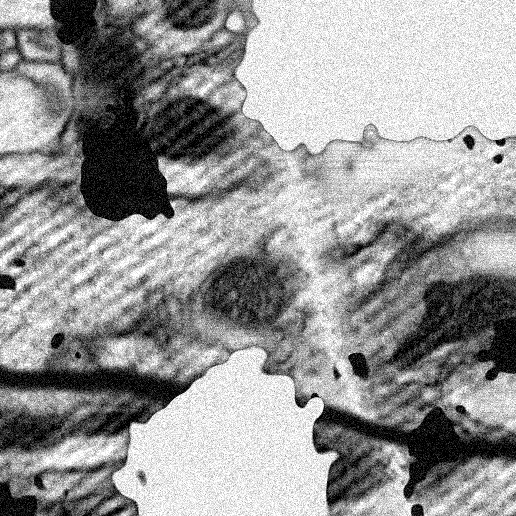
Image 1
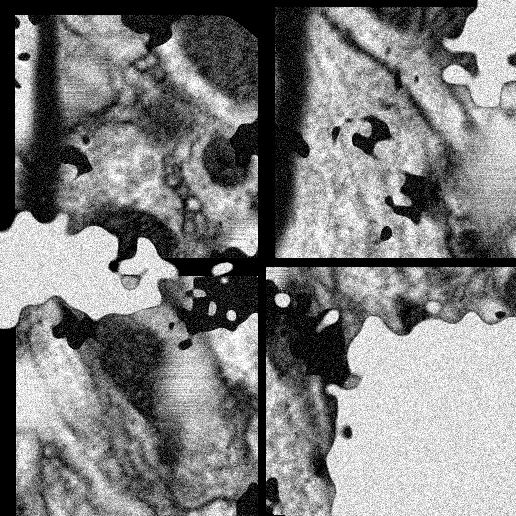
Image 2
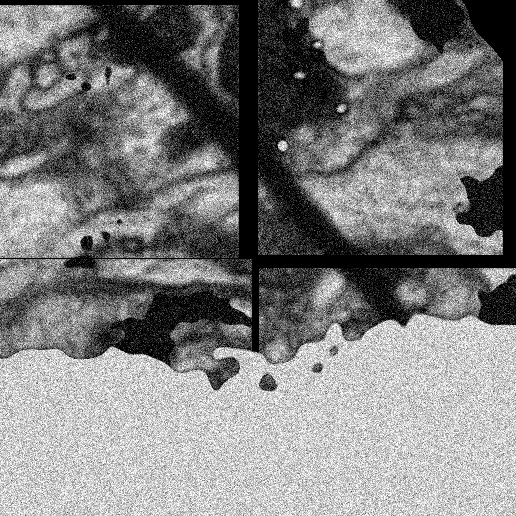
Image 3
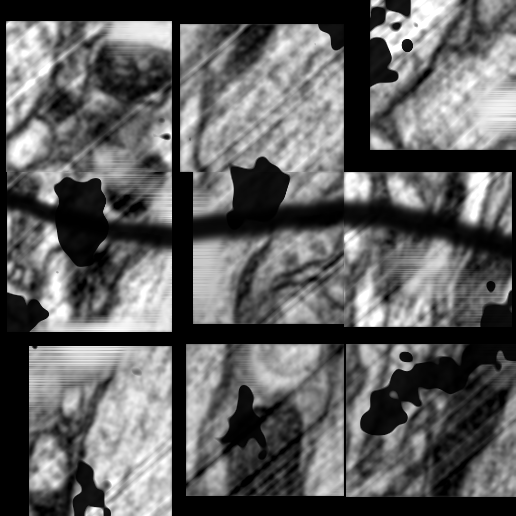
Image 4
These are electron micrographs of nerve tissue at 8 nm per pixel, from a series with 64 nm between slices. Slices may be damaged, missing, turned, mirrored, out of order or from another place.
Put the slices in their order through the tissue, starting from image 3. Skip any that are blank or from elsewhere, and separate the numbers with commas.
3, 1, 2, 4

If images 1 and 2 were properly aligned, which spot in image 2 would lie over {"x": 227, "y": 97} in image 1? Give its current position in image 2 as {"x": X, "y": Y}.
{"x": 122, "y": 189}

